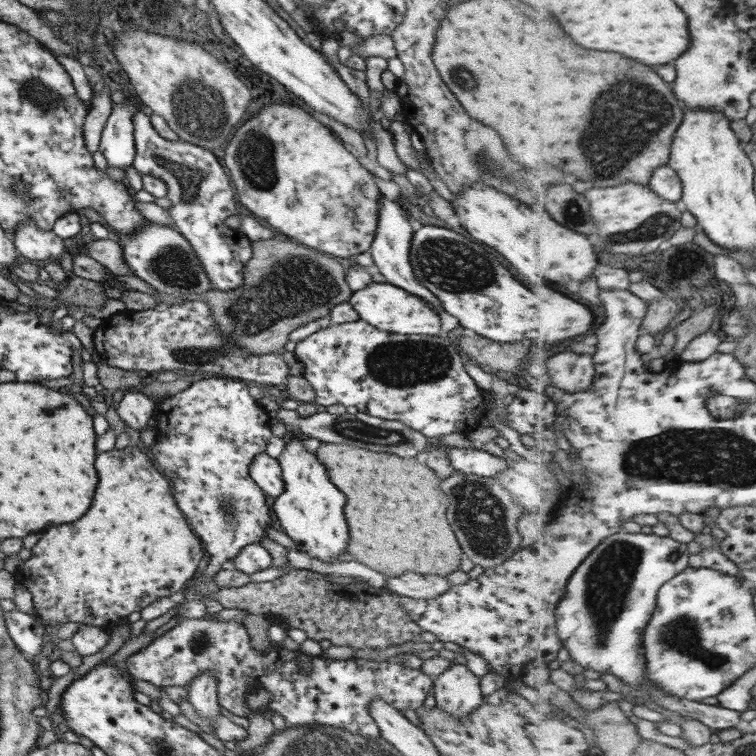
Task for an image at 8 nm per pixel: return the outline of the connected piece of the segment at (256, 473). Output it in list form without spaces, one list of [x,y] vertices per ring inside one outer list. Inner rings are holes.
[[[262,452],[249,464],[249,476],[264,490],[266,496],[276,498],[284,492],[284,480],[278,459]]]

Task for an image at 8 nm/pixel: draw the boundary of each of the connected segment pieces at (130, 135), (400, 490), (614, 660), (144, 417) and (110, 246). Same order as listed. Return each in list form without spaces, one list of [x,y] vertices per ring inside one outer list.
[[[127,98],[121,104],[114,104],[113,110],[104,125],[99,151],[104,154],[108,167],[126,171],[133,166],[135,157],[135,138],[132,117],[137,104]]]
[[[320,443],[318,460],[328,468],[336,488],[346,494],[346,520],[350,526],[348,552],[360,564],[388,577],[408,572],[446,577],[460,569],[462,547],[444,514],[448,496],[438,488],[438,476],[414,458],[380,454],[346,444]]]
[[[624,532],[610,536],[586,559],[584,568],[580,568],[580,572],[576,572],[576,576],[572,576],[567,596],[563,599],[564,604],[560,603],[558,610],[559,633],[564,639],[566,655],[571,657],[582,670],[596,670],[603,675],[614,674],[622,681],[638,686],[638,690],[648,694],[662,707],[678,711],[688,718],[698,719],[703,722],[703,725],[711,730],[717,730],[719,733],[738,726],[742,722],[744,718],[740,711],[672,695],[670,691],[660,689],[658,683],[654,683],[647,673],[649,663],[646,646],[644,646],[646,628],[656,612],[656,606],[659,606],[658,600],[662,589],[687,568],[690,568],[690,555],[687,543],[675,540],[670,536],[664,538],[664,536],[656,536],[654,533],[624,534]]]
[[[130,389],[121,396],[117,413],[125,426],[143,430],[148,428],[148,420],[153,416],[154,408],[154,400],[138,390]]]
[[[88,239],[88,255],[96,262],[105,266],[115,276],[132,276],[130,267],[124,263],[122,257],[122,247],[111,239]]]

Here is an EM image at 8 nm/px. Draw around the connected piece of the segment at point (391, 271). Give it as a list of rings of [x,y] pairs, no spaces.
[[[382,196],[382,200],[380,200],[378,214],[379,219],[376,236],[372,241],[372,248],[369,248],[376,271],[380,272],[386,278],[386,283],[392,284],[392,286],[398,286],[398,288],[402,288],[406,292],[412,292],[414,296],[424,298],[424,302],[428,302],[428,306],[432,306],[436,312],[442,312],[440,302],[414,276],[414,270],[410,262],[412,235],[414,235],[414,228],[410,224],[410,214],[400,204],[394,200],[390,200],[390,198],[386,198],[386,196]]]

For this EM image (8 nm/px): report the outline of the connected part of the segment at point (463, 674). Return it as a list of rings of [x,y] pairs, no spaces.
[[[452,662],[452,666],[433,682],[433,688],[435,706],[456,720],[474,712],[486,698],[480,691],[478,676],[465,664]]]

